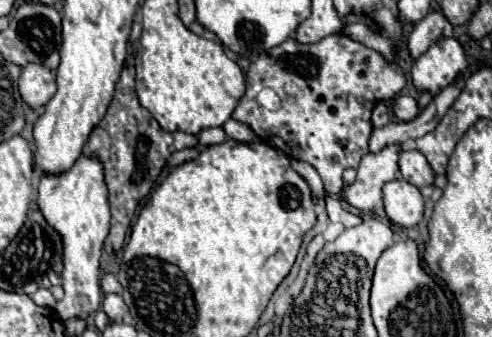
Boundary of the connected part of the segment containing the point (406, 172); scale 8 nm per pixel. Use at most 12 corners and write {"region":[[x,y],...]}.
{"region":[[400,151],[402,179],[432,185],[434,171],[420,151]]}

